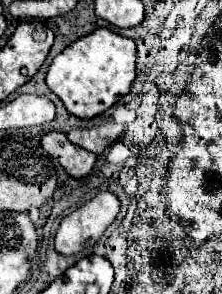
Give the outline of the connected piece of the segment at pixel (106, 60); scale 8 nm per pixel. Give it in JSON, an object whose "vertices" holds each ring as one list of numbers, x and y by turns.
{"vertices":[[97,28,53,58,45,82,73,116,95,118,111,108,121,96,129,94,135,80,135,58,133,40,119,36,109,28]]}

